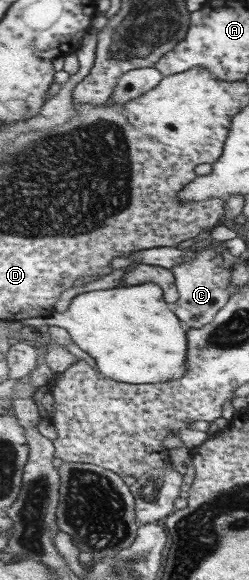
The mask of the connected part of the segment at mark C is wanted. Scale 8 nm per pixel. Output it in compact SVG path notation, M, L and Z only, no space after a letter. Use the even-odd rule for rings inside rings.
M207 247L197 253L197 258L193 262L177 264L172 269L176 276L180 297L171 306L178 313L183 324L186 324L190 329L201 328L210 324L216 318L219 310L229 303L232 296L231 292L229 292L229 285L231 284L233 268L226 267L220 253L218 247Z

